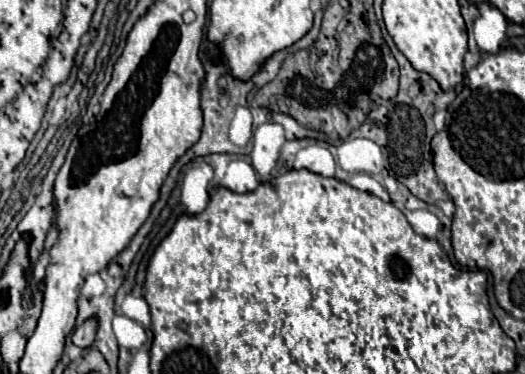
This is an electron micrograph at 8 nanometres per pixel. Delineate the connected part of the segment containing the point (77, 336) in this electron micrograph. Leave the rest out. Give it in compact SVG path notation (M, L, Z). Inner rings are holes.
M91 317L91 321L87 319L83 325L79 325L75 331L73 331L73 343L79 345L79 347L89 347L95 339L95 333L97 333L97 317Z

